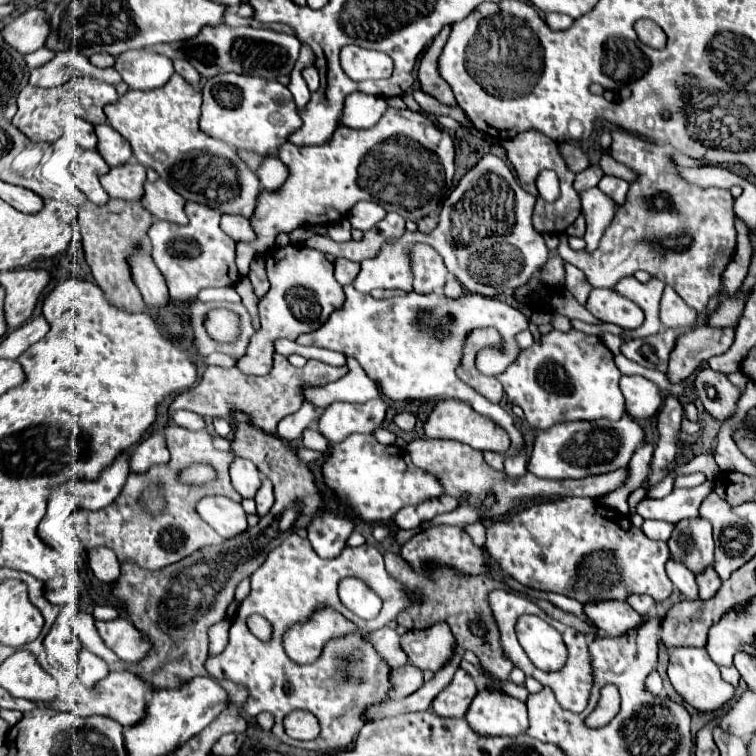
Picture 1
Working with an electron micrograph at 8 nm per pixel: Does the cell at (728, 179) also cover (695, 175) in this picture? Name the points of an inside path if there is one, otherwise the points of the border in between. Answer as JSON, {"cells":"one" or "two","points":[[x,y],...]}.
{"cells":"one","points":[[712,176]]}

